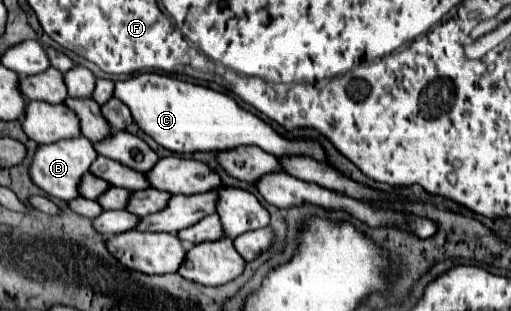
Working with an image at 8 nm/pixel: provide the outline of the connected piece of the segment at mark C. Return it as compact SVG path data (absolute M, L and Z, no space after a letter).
M141 73L117 81L117 91L113 95L129 107L133 121L141 131L173 153L189 155L195 151L221 151L237 145L257 145L275 157L307 155L317 161L325 161L325 153L317 143L289 141L277 135L269 123L239 107L235 99L203 85L157 73Z

